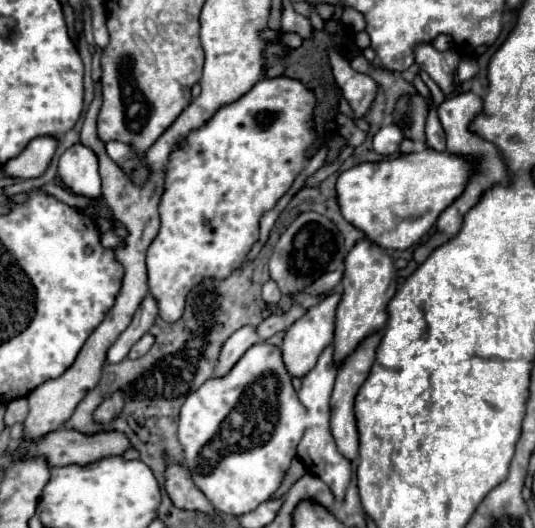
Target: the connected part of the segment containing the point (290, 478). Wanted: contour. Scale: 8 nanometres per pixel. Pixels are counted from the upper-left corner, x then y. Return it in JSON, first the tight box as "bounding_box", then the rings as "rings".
{"bounding_box":[273,458,307,498],"rings":[[[293,458],[293,462],[291,462],[291,466],[289,466],[289,470],[285,472],[285,478],[283,478],[283,482],[281,482],[281,486],[279,486],[279,490],[273,494],[273,498],[281,498],[299,478],[303,478],[307,474],[307,470],[305,470],[305,466],[297,460],[297,458]]]}

